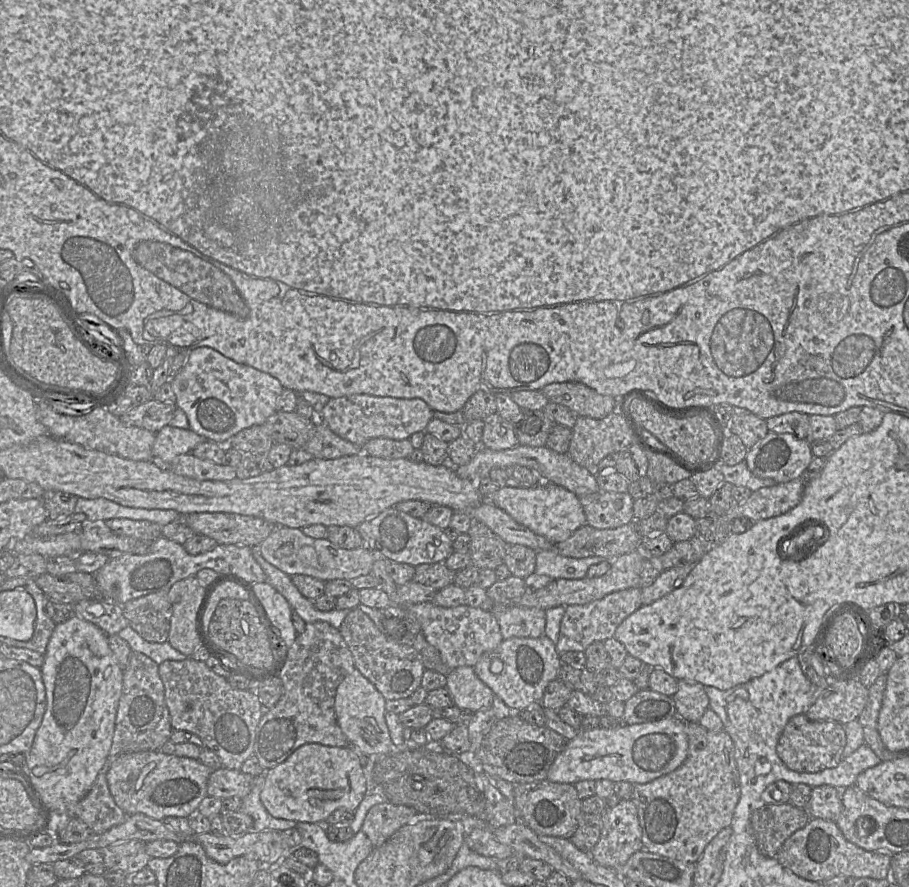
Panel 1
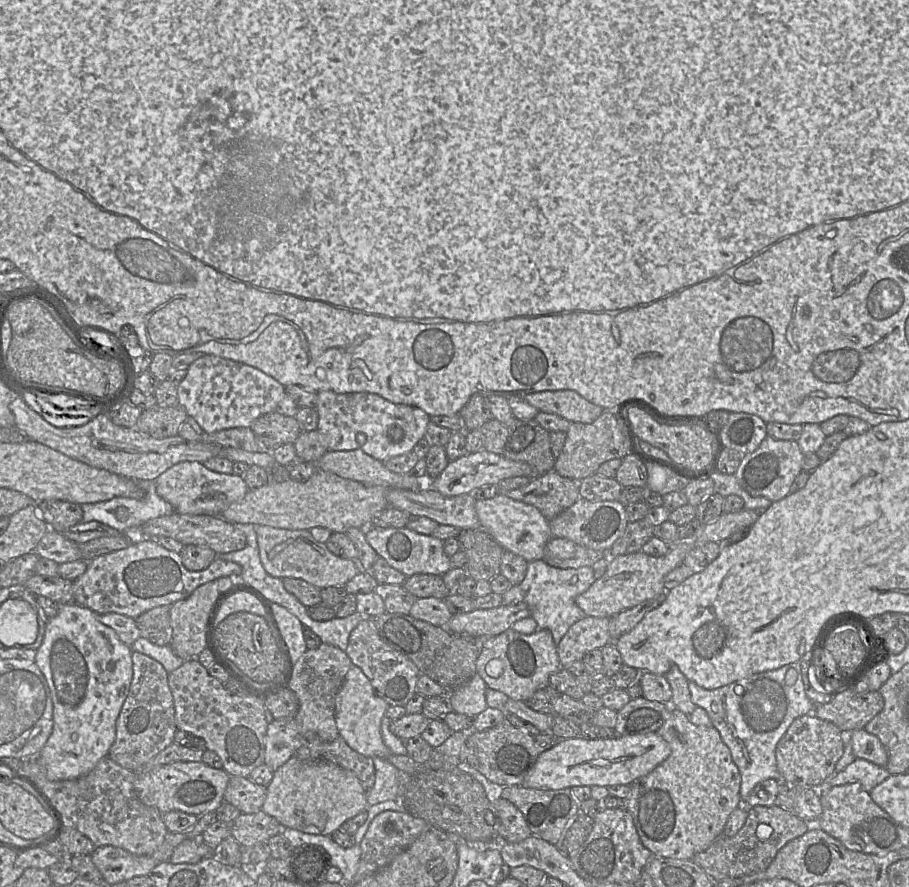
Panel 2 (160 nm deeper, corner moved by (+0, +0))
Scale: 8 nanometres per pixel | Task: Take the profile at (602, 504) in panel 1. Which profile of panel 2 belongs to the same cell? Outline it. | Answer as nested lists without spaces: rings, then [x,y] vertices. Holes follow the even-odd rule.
[[[580,497],[572,506],[550,520],[551,538],[566,538],[601,552],[609,552],[627,524],[626,507],[618,500],[592,502]]]

